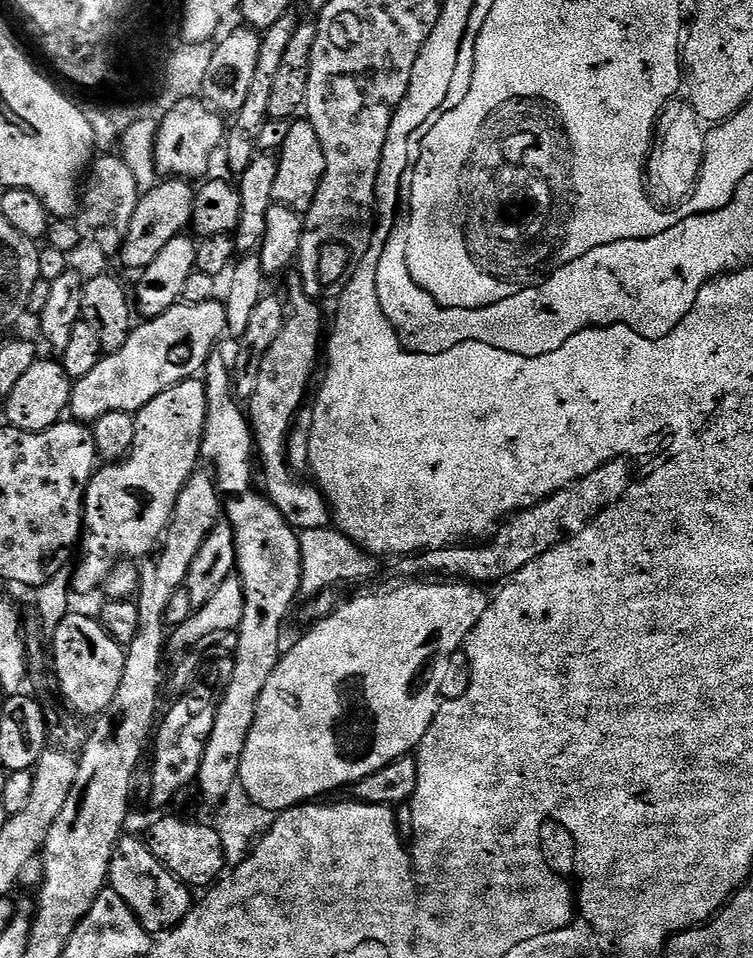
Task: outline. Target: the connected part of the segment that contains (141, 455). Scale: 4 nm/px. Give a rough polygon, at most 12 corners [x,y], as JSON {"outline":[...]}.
{"outline":[[207,386],[135,413],[131,452],[84,495],[74,580],[159,549],[201,463]]}

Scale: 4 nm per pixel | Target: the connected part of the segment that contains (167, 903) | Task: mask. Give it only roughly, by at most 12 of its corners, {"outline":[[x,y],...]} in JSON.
{"outline":[[143,839],[116,846],[108,884],[145,930],[164,934],[194,907],[188,885]]}

